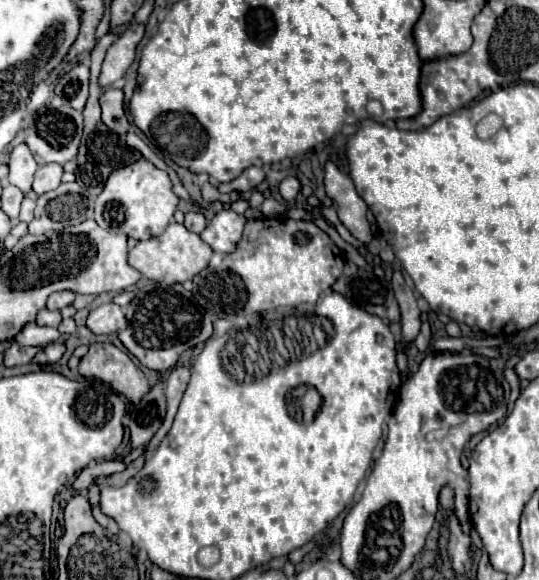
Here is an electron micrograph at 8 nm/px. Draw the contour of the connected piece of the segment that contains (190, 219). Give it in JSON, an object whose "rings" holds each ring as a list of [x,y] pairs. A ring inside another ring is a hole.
{"rings":[[[189,212],[189,214],[185,214],[185,228],[187,230],[191,230],[195,234],[201,234],[205,226],[207,226],[207,220],[205,220],[205,216],[201,212]]]}

